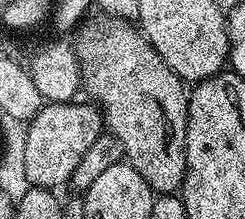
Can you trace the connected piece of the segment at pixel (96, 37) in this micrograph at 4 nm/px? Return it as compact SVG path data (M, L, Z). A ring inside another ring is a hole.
M109 16L99 17L93 22L85 21L75 35L77 38L74 49L80 58L83 93L99 106L104 115L107 133L115 136L124 149L124 158L136 169L138 176L146 180L148 187L157 195L177 193L183 187L186 176L189 87L170 68L170 64L166 64L166 60L158 56L158 52L131 21Z

